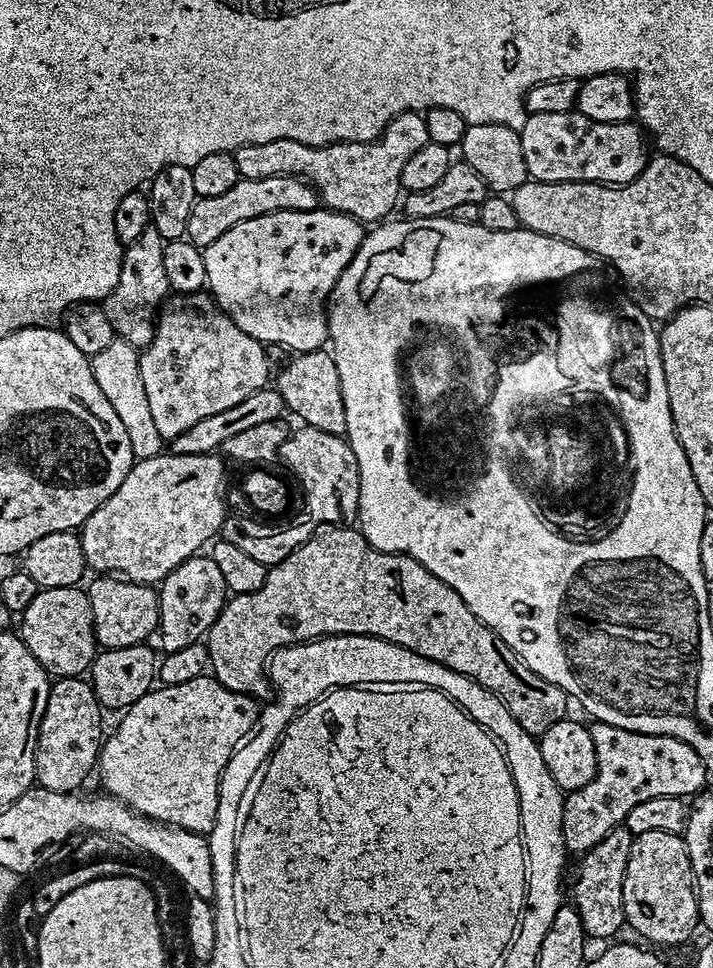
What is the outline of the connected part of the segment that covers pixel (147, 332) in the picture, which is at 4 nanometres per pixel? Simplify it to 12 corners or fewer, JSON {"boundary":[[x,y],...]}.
{"boundary":[[162,234],[127,244],[102,304],[117,337],[154,338],[170,296]]}

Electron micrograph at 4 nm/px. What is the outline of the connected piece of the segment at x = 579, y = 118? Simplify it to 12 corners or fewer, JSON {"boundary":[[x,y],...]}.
{"boundary":[[530,114],[538,181],[629,184],[650,159],[636,122]]}

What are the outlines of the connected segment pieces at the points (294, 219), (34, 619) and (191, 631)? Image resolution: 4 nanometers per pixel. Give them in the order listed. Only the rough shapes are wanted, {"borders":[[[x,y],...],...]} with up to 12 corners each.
{"borders":[[[282,210],[203,249],[206,288],[259,344],[329,343],[353,216]],[[79,587],[40,590],[18,635],[49,677],[83,677],[98,645]],[[211,555],[158,585],[159,651],[191,649],[230,593]]]}

